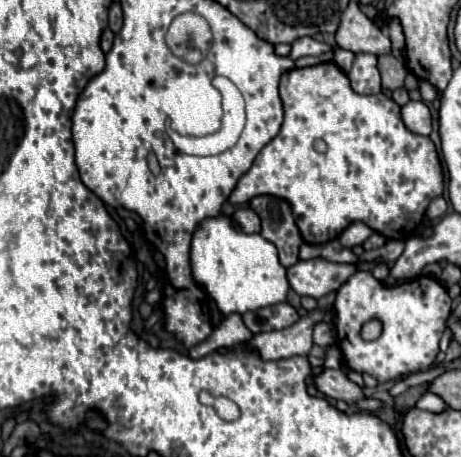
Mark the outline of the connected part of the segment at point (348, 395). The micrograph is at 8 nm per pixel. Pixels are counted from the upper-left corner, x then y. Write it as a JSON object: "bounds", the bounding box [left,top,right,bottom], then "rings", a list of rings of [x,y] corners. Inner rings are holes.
{"bounds":[309,369,379,409],"rings":[[[323,369],[319,375],[309,375],[309,385],[315,385],[325,397],[331,399],[343,399],[349,405],[357,405],[361,409],[377,409],[379,403],[373,399],[365,399],[361,393],[361,387],[349,381],[343,373],[343,369]]]}

